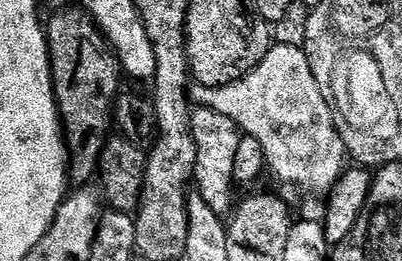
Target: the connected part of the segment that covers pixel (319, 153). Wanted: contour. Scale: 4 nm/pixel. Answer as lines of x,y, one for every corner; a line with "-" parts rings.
274,44
268,55
238,81
219,87
190,84
189,99
194,106
219,111
219,115
227,115
227,119
234,121
244,136
257,139
263,147
269,173
273,172
279,180
286,181
289,185
298,185
301,189
310,189
313,193
325,195
345,172
347,154
343,139
335,127
333,109
329,101
323,99
323,91
319,91
319,83
313,74
309,54
300,44
298,45

